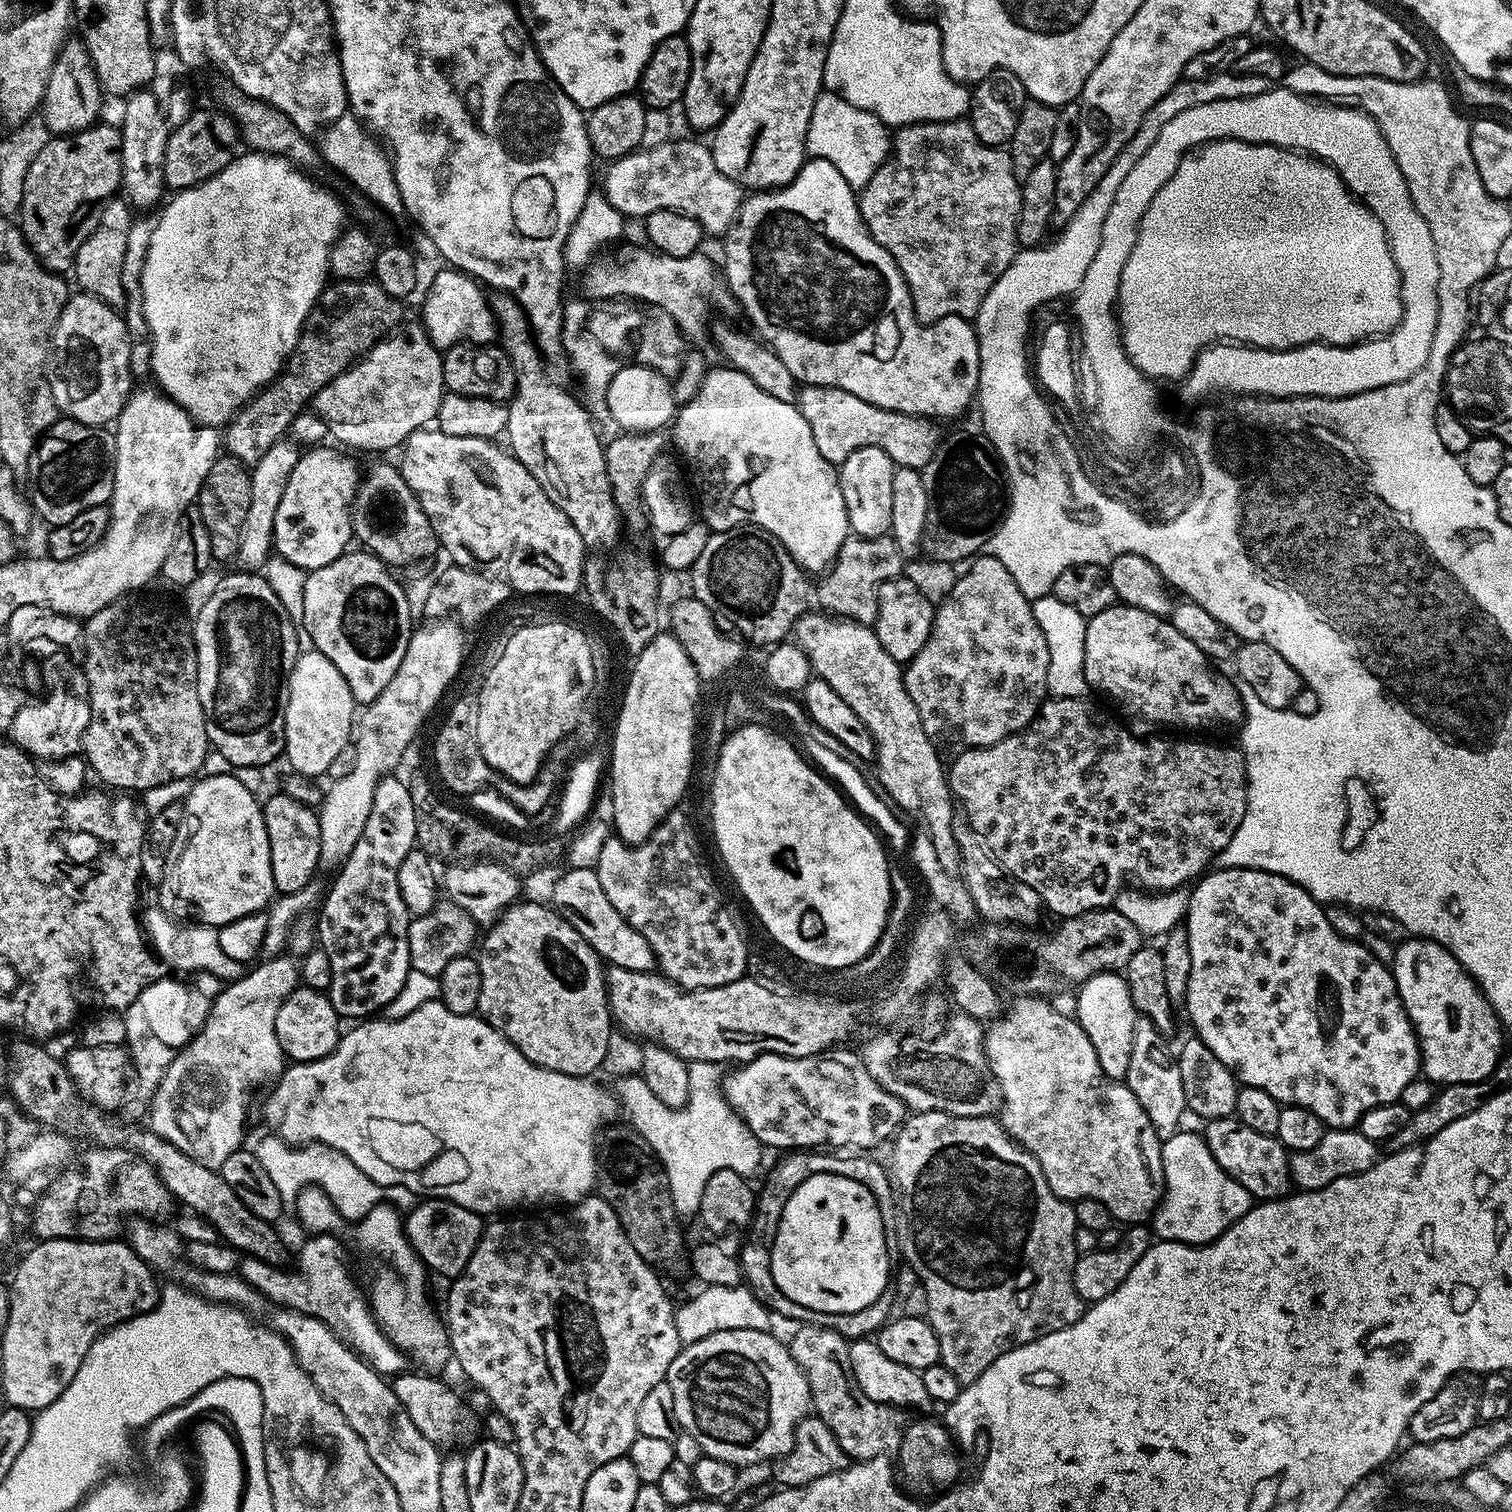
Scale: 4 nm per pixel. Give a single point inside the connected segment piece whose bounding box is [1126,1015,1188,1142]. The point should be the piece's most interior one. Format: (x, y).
(1154, 1078)

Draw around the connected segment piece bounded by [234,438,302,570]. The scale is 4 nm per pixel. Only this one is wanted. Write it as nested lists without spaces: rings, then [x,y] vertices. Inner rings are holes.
[[[291,439],[279,440],[258,463],[251,465],[250,471],[250,511],[246,513],[246,526],[240,535],[240,545],[234,557],[235,563],[244,570],[263,569],[269,556],[273,555],[274,514],[278,514],[278,502],[282,502],[282,493],[286,491],[286,482],[294,474],[294,466],[299,462],[302,452]]]

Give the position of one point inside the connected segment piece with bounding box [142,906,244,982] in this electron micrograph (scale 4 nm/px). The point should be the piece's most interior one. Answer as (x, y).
(188, 947)

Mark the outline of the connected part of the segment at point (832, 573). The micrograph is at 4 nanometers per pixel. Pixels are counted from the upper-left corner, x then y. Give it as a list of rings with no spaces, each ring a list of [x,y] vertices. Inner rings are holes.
[[[849,534],[842,542],[831,568],[823,573],[824,581],[818,584],[818,600],[820,596],[821,604],[819,607],[845,620],[875,625],[882,586],[897,579],[903,573],[900,571],[903,570],[904,564],[905,557],[900,555],[891,535],[866,538]]]

